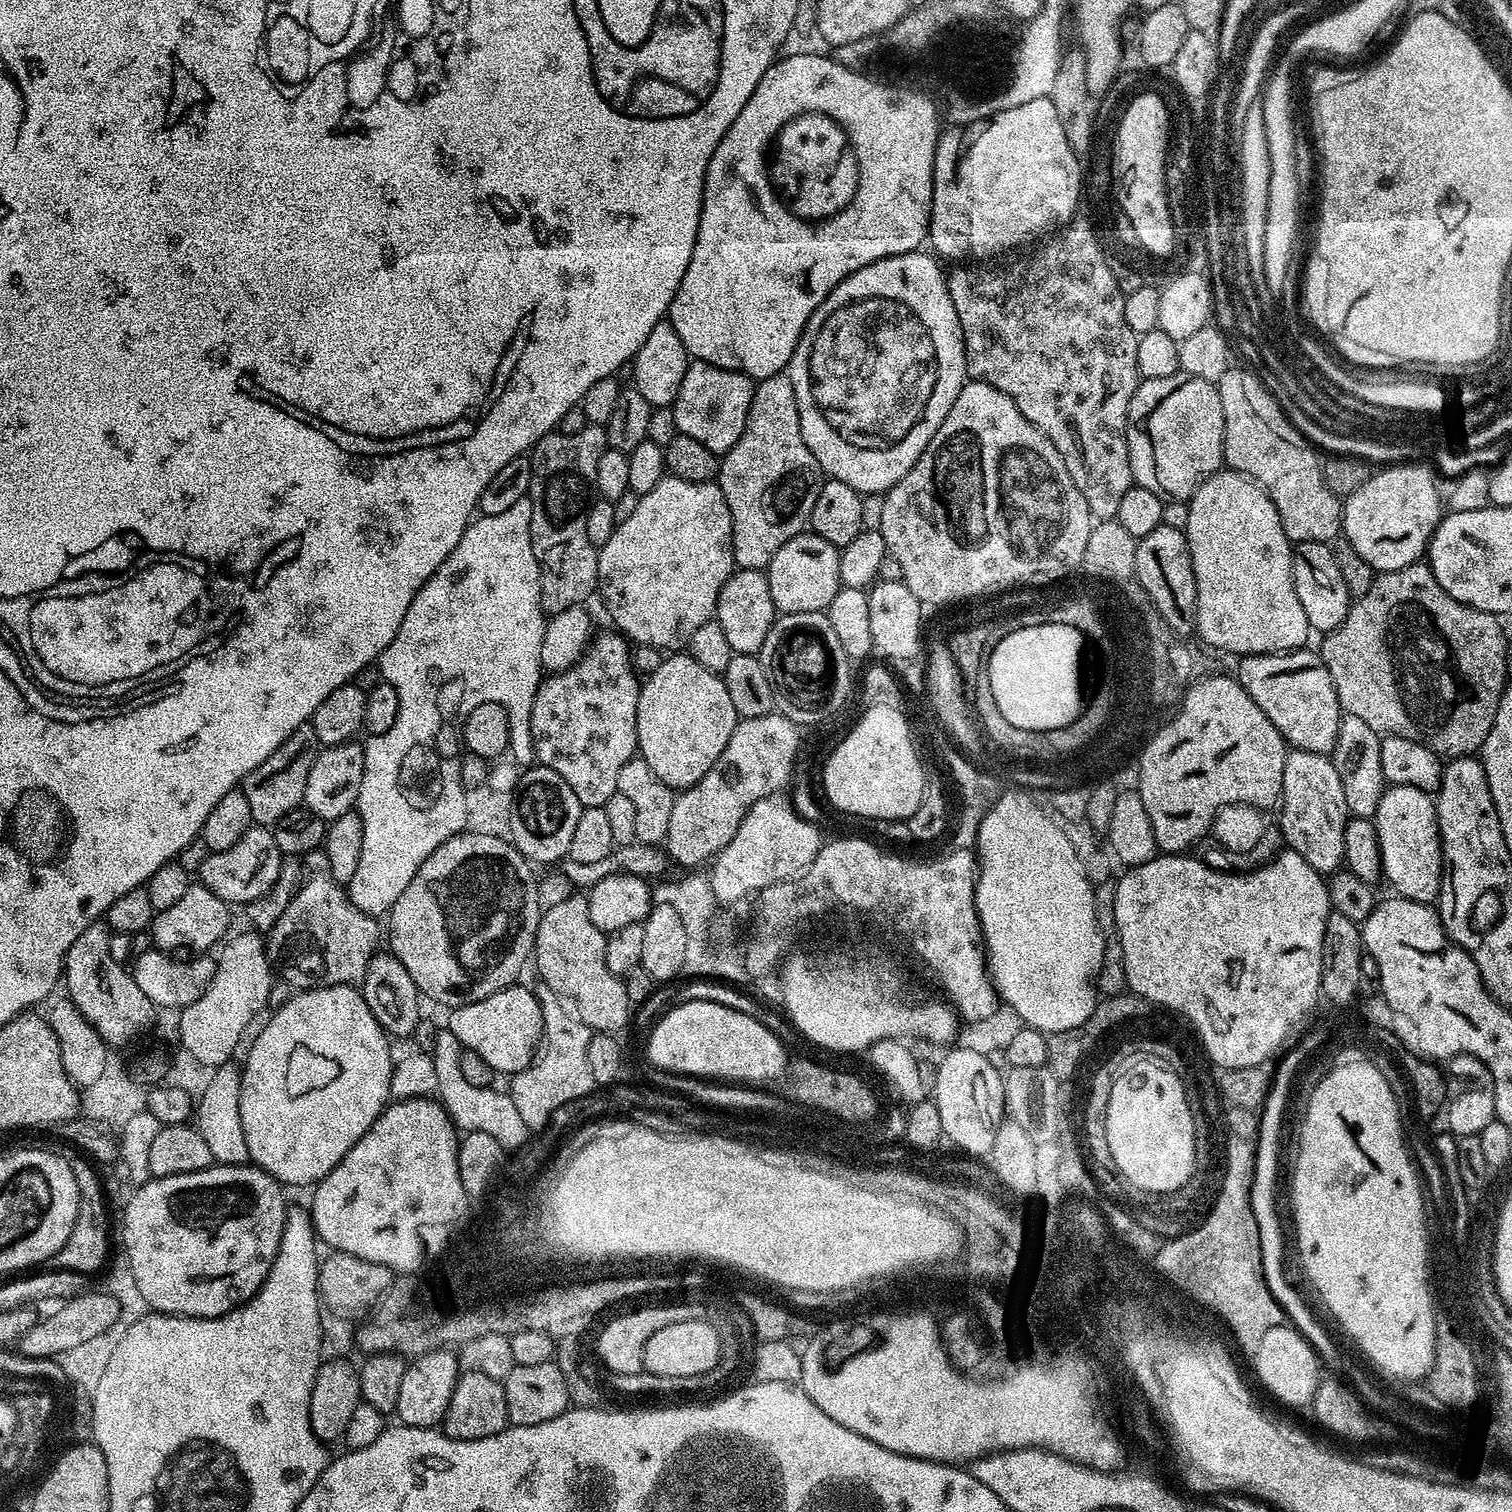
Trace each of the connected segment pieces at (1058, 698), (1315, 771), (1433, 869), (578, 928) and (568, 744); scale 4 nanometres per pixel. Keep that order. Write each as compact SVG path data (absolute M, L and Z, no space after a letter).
M1025 626L996 644L986 660L986 677L998 710L1011 725L1022 730L1056 731L1080 716L1076 707L1076 644L1076 632L1071 630L1030 630Z
M1289 751L1284 769L1282 770L1282 797L1278 805L1280 821L1278 827L1284 835L1284 843L1291 851L1302 854L1310 866L1321 874L1331 874L1341 871L1344 864L1344 851L1346 850L1346 825L1350 813L1346 806L1346 794L1342 791L1342 778L1338 778L1338 770L1334 766L1331 755L1323 752Z
M1393 784L1385 787L1374 817L1383 879L1397 897L1432 904L1440 895L1440 877L1444 860L1440 857L1440 831L1436 802L1429 793L1414 786Z
M576 895L580 896L568 896L565 900L550 905L549 908L547 905L541 911L534 949L536 972L543 984L550 986L550 990L554 990L565 1001L570 1002L576 1015L582 1018L582 1022L586 1022L586 1026L591 1028L593 1033L620 1034L620 1031L627 1026L628 1020L630 1024L633 1019L634 1005L626 998L623 979L615 976L610 966L606 966L606 936L598 926L594 926L594 922L590 922L587 895Z
M597 631L576 663L545 675L534 694L530 710L530 734L537 761L565 780L566 786L570 786L578 797L581 809L603 808L604 803L617 792L622 766L626 766L626 762L634 759L638 752L636 727L642 680L632 664L633 649L629 641L619 631L611 631Z

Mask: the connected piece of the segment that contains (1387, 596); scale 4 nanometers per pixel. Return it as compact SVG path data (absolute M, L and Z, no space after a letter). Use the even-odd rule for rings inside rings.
M1417 562L1402 570L1379 573L1376 581L1370 586L1370 591L1355 597L1349 603L1346 618L1338 625L1336 631L1327 633L1321 639L1324 641L1321 642L1320 648L1318 647L1318 655L1322 658L1326 670L1330 670L1330 678L1338 694L1338 702L1347 715L1362 718L1362 722L1366 722L1370 730L1384 736L1401 736L1410 738L1414 742L1422 742L1422 746L1434 750L1441 758L1470 756L1479 753L1480 748L1486 742L1486 734L1490 734L1494 726L1494 718L1498 714L1498 702L1504 693L1504 686L1510 680L1510 670L1506 666L1506 646L1509 641L1504 637L1504 628L1500 624L1503 623L1491 612L1471 608L1458 602L1458 598L1450 598L1450 594L1446 594L1446 590L1438 586L1438 578L1434 578L1432 569L1427 563Z

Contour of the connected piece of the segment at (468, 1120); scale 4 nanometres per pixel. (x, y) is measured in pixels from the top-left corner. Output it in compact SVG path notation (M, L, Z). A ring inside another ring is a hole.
M447 1028L439 1029L434 1050L430 1054L437 1073L435 1093L439 1098L453 1124L464 1132L480 1132L490 1135L501 1146L501 1149L517 1150L527 1145L530 1129L526 1126L519 1111L515 1109L511 1093L499 1088L473 1086L463 1077L461 1054L464 1051L458 1038Z

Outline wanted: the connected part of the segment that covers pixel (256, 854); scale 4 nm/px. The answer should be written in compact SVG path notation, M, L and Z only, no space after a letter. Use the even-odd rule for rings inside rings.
M253 826L230 846L230 850L209 852L206 862L202 862L198 873L199 883L204 884L215 896L222 898L229 906L245 906L254 902L254 898L262 898L266 890L278 882L282 854L278 850L278 842L274 842L271 827Z

